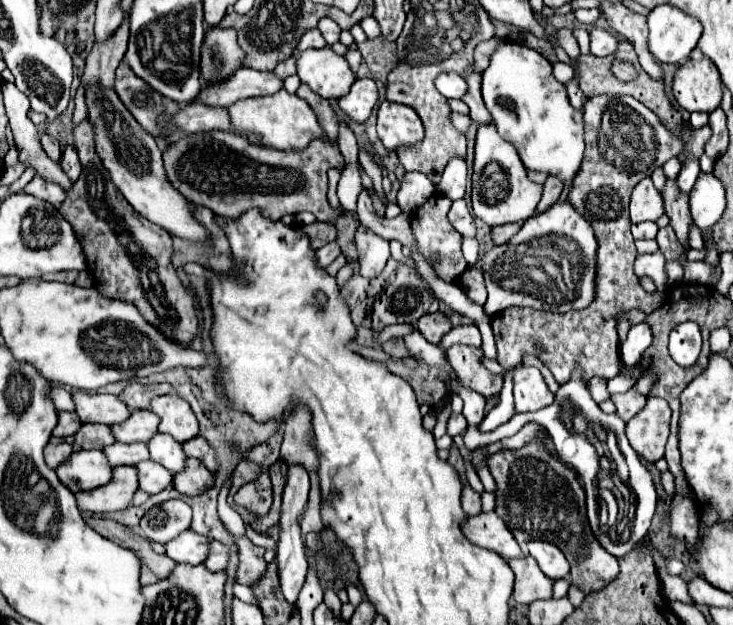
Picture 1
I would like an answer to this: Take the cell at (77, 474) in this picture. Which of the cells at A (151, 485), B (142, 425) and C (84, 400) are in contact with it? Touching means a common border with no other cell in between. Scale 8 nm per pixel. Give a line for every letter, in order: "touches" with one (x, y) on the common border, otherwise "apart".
A: apart
B: apart
C: apart

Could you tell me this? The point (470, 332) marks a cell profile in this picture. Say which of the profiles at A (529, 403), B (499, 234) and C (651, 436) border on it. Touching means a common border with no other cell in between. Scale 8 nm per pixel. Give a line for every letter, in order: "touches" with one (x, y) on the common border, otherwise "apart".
A: apart
B: apart
C: apart

